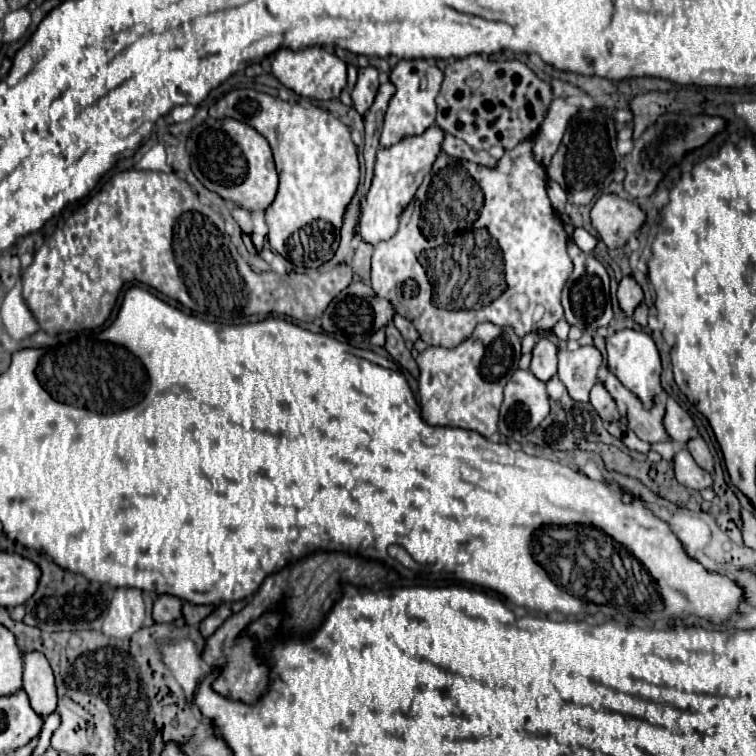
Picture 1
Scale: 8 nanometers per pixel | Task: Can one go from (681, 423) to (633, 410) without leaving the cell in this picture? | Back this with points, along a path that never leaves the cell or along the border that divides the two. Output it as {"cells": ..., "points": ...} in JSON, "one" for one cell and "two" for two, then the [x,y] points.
{"cells":"two","points":[[669,396],[666,401],[665,413],[663,416],[663,426],[665,427],[665,430],[667,431],[670,440]]}

